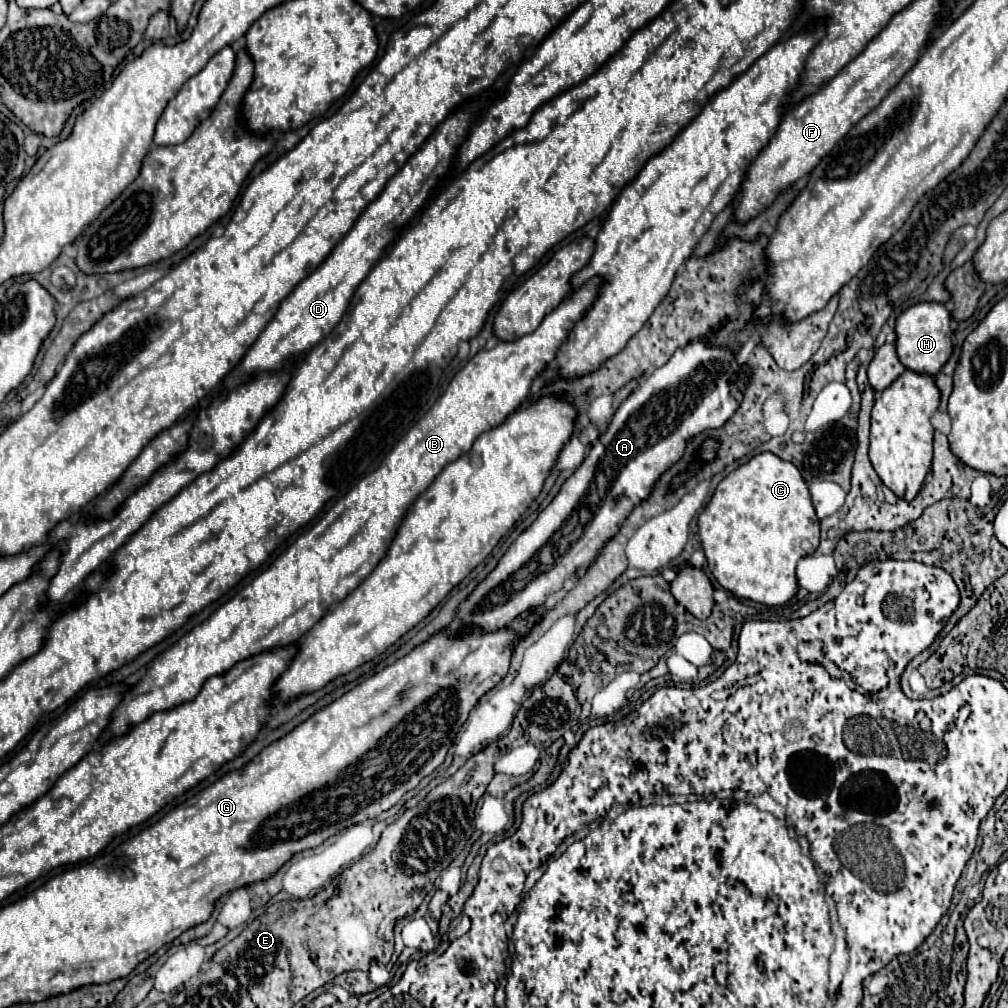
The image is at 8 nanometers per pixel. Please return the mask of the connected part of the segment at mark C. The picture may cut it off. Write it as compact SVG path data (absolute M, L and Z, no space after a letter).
M762 452L732 470L698 516L698 536L718 584L738 598L766 606L788 602L796 590L796 562L818 548L820 522L796 466Z

